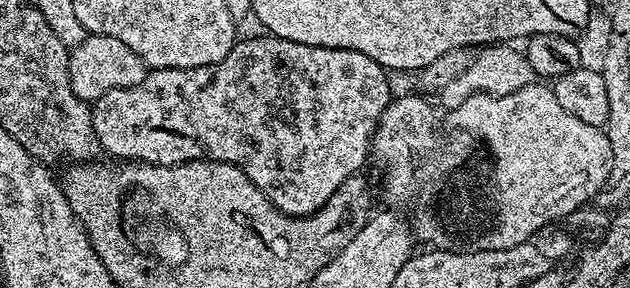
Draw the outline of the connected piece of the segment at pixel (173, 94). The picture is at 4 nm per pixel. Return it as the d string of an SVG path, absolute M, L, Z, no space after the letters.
M260 35L264 37L248 37L245 39L237 40L233 45L230 55L226 55L226 59L222 59L213 65L206 67L190 67L189 69L154 69L147 73L142 79L142 83L138 83L134 87L118 87L114 91L106 91L106 95L102 95L92 105L92 118L94 119L94 131L100 140L101 150L105 154L111 155L116 159L123 159L126 161L145 161L151 165L181 165L183 161L198 161L207 159L209 161L225 161L237 167L244 172L255 185L261 189L274 203L274 207L278 207L289 215L307 215L320 208L321 205L326 203L326 199L330 199L330 195L334 195L334 191L338 191L338 187L342 187L342 183L347 177L355 177L361 172L360 169L370 157L370 148L372 146L372 133L376 129L378 119L382 115L382 111L388 106L388 102L394 96L394 90L388 86L389 74L378 63L374 63L374 59L370 59L370 55L362 55L362 51L350 51L349 49L331 49L330 47L310 47L306 43L294 43L286 39L278 39L271 35Z

